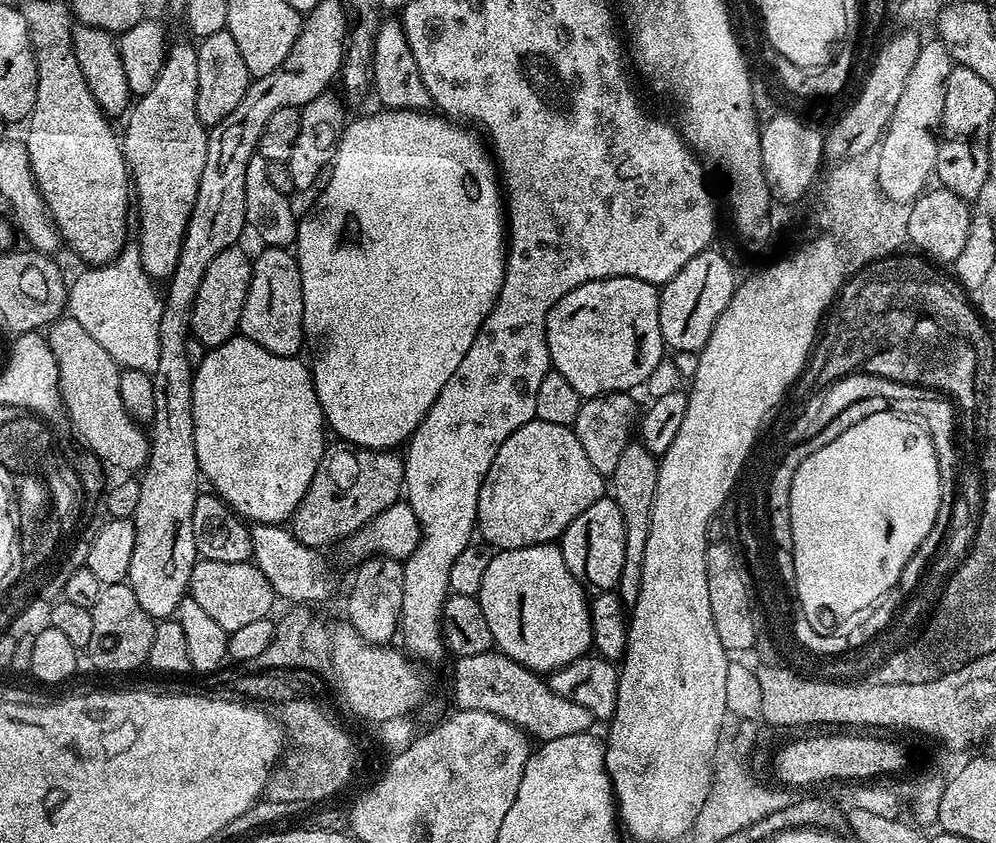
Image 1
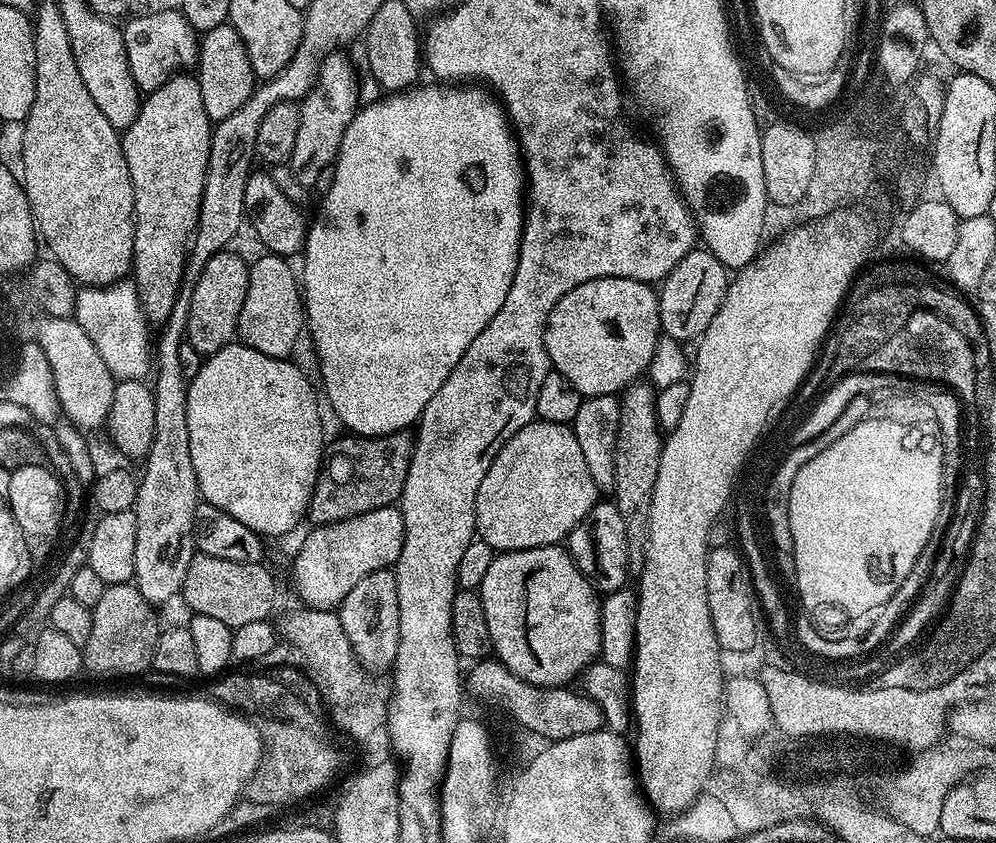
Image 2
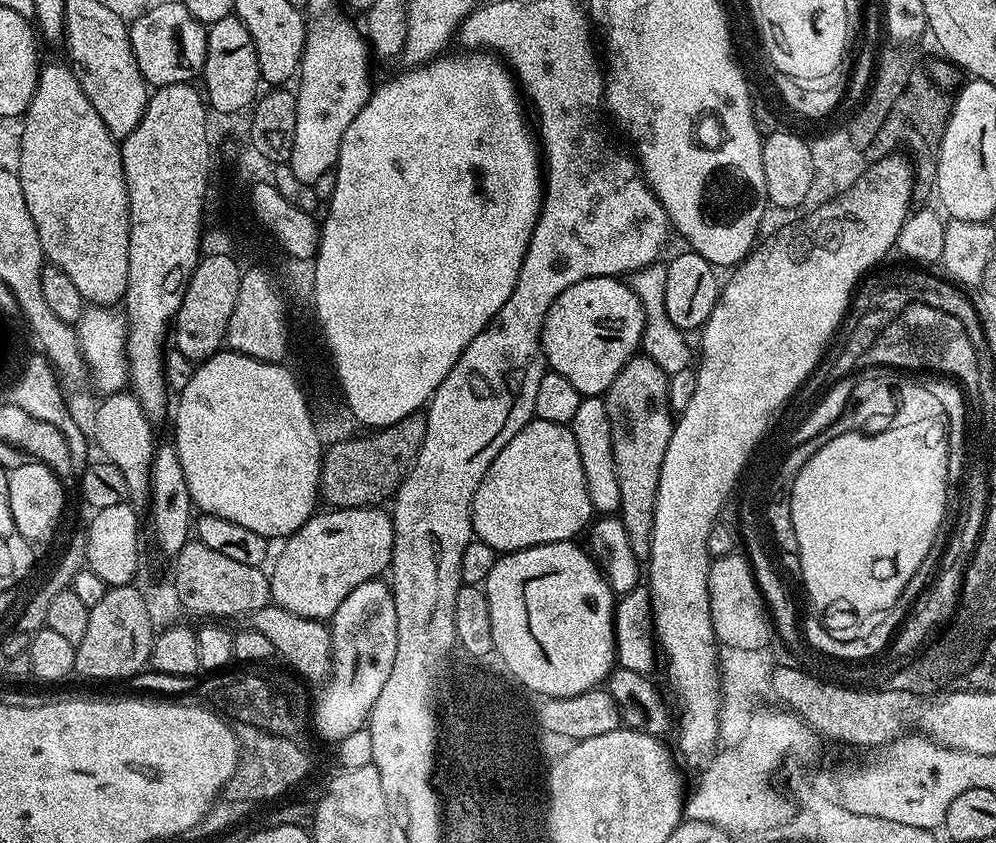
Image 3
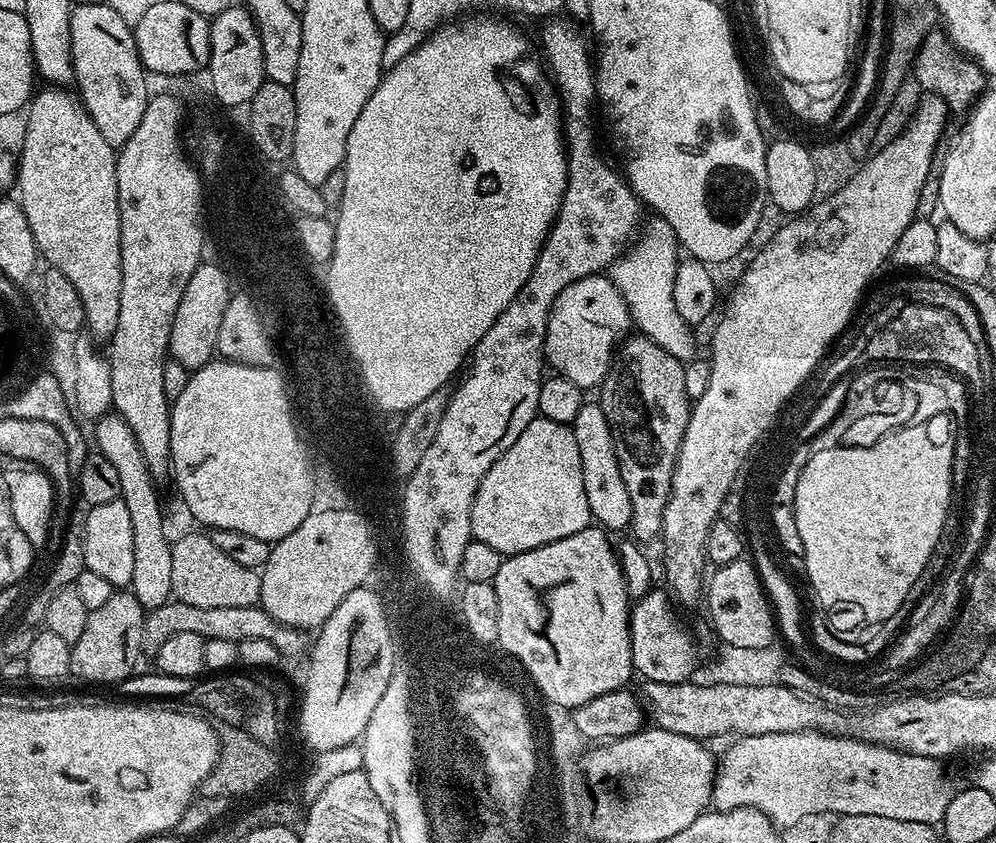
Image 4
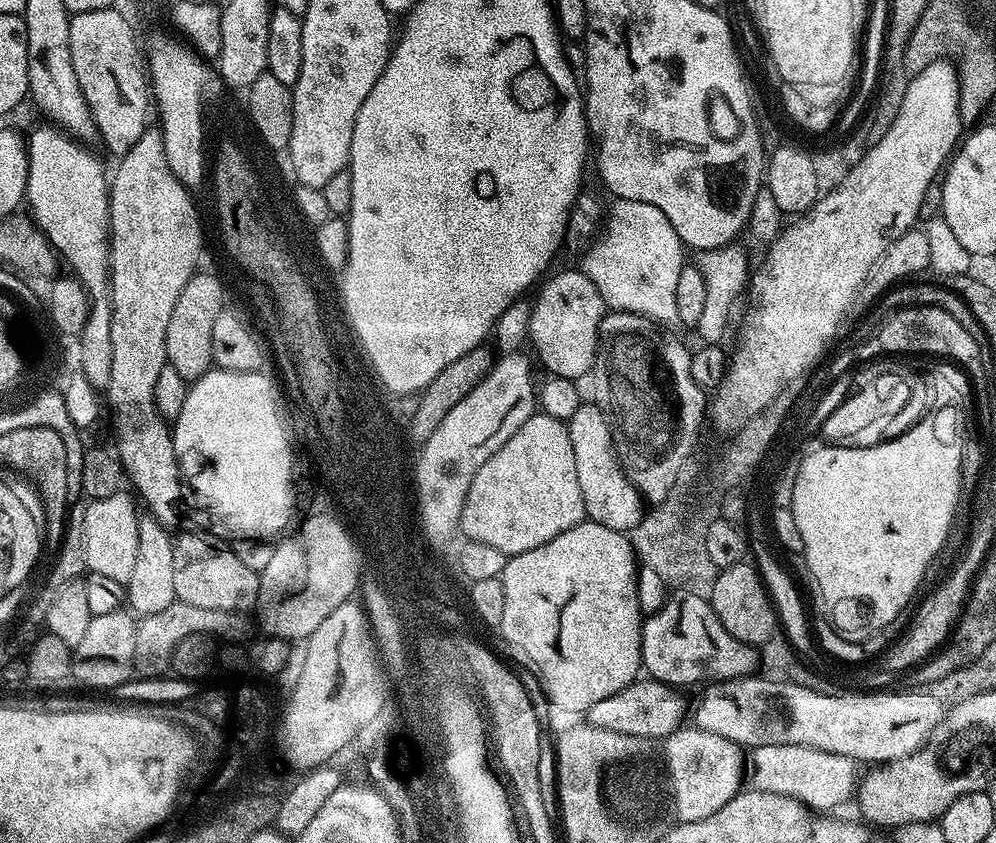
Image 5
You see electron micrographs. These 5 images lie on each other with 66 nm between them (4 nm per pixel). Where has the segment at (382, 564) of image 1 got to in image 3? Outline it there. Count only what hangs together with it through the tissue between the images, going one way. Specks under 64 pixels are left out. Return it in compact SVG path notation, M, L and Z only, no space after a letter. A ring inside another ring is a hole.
M383 579L362 582L338 606L338 610L330 617L332 630L332 670L327 680L323 681L320 697L315 697L314 707L310 712L310 720L316 723L316 732L332 742L339 742L347 735L365 725L371 715L374 702L378 702L378 694L382 694L382 686L386 686L386 678L390 678L390 670L394 666L394 650L398 650L398 614L394 610L394 598L391 587Z

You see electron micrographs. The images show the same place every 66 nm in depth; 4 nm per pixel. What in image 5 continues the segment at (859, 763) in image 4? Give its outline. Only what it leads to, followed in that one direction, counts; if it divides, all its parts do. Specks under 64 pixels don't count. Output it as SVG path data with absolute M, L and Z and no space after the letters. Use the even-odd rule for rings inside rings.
M771 744L750 754L750 780L759 792L790 797L816 812L832 812L846 803L859 787L859 763L845 755L802 744Z

